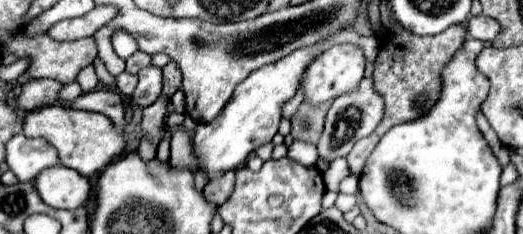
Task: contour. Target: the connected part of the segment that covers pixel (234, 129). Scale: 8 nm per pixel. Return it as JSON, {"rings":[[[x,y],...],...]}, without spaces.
{"rings":[[[341,28],[341,30],[333,32],[327,40],[321,40],[319,44],[295,50],[289,56],[285,56],[283,60],[277,60],[273,64],[267,64],[267,66],[251,72],[235,88],[235,94],[231,96],[229,104],[217,114],[217,118],[213,122],[199,124],[195,130],[195,136],[193,136],[195,152],[201,160],[201,166],[207,172],[207,176],[215,178],[215,176],[223,174],[225,170],[235,170],[239,164],[243,164],[247,160],[247,156],[257,146],[271,142],[271,138],[277,134],[277,128],[279,128],[283,104],[295,96],[299,80],[301,80],[307,64],[311,60],[315,60],[315,56],[325,52],[327,48],[331,48],[335,44],[345,44],[345,42],[353,42],[359,46],[361,38],[351,28]]]}

